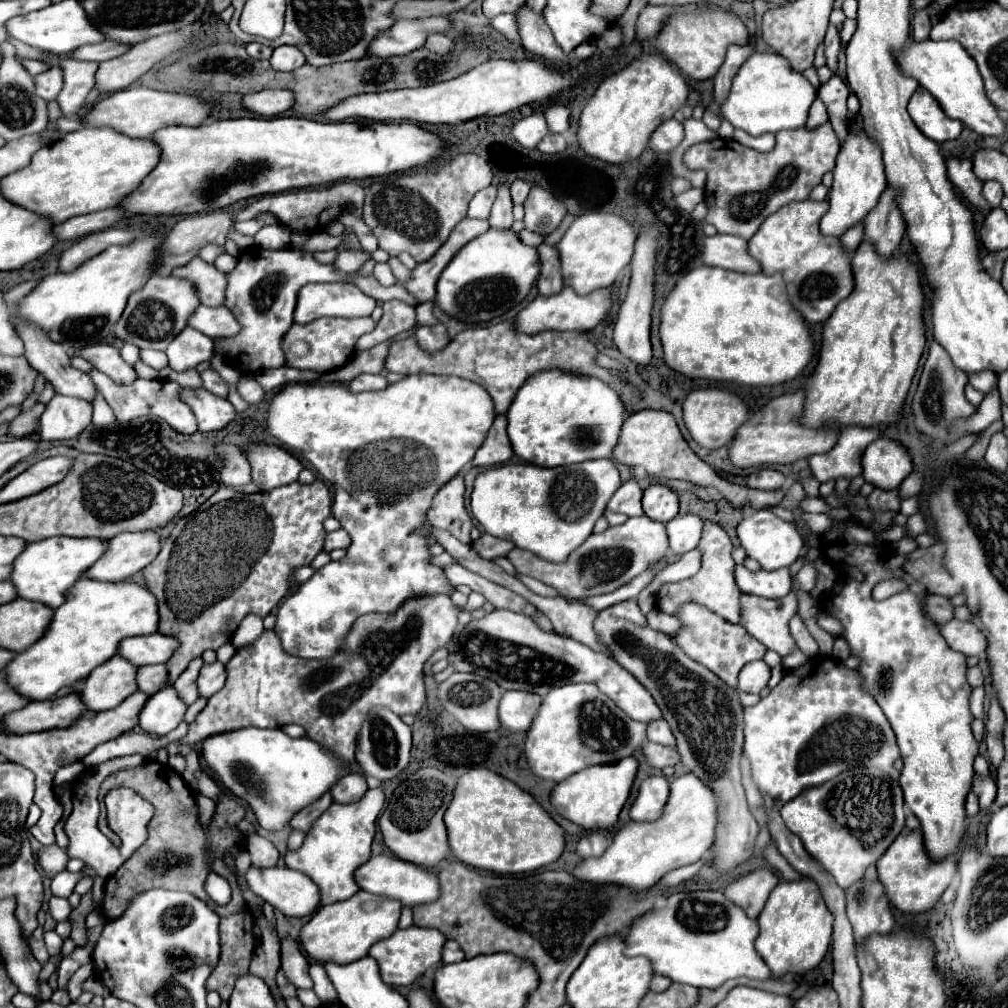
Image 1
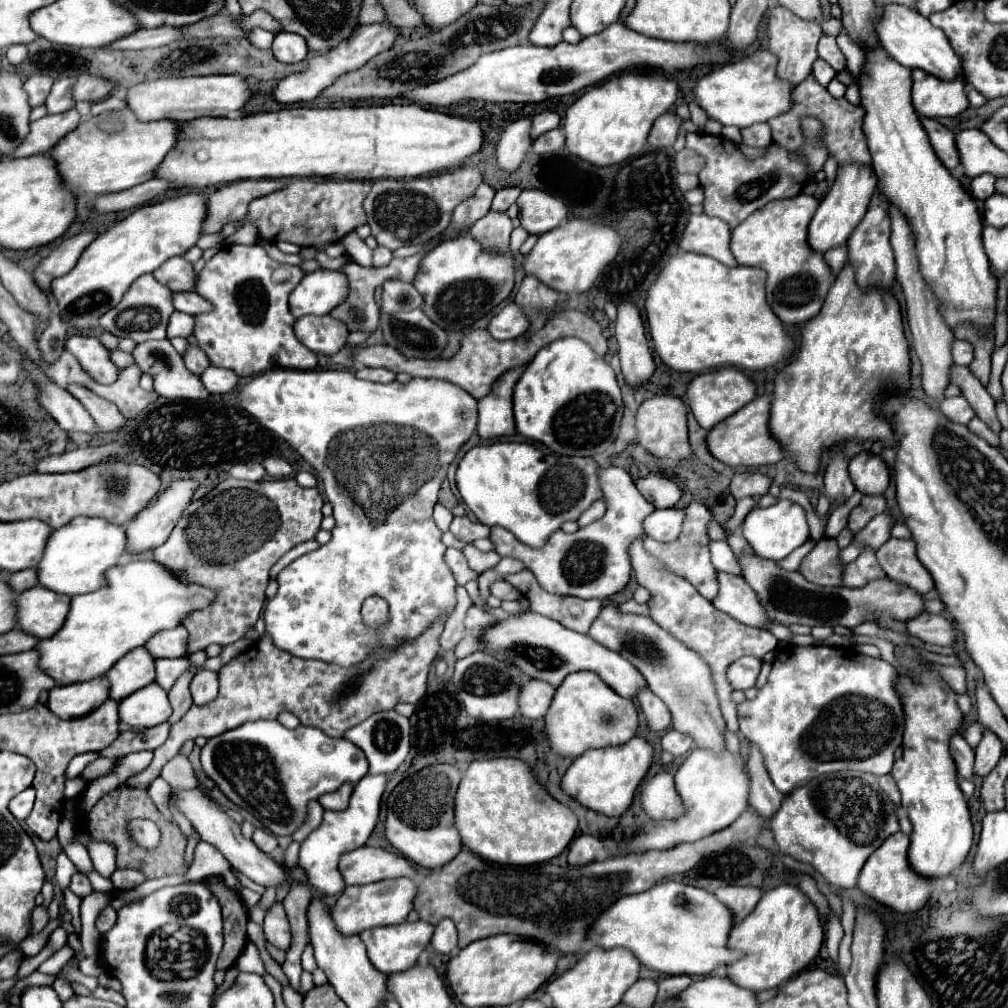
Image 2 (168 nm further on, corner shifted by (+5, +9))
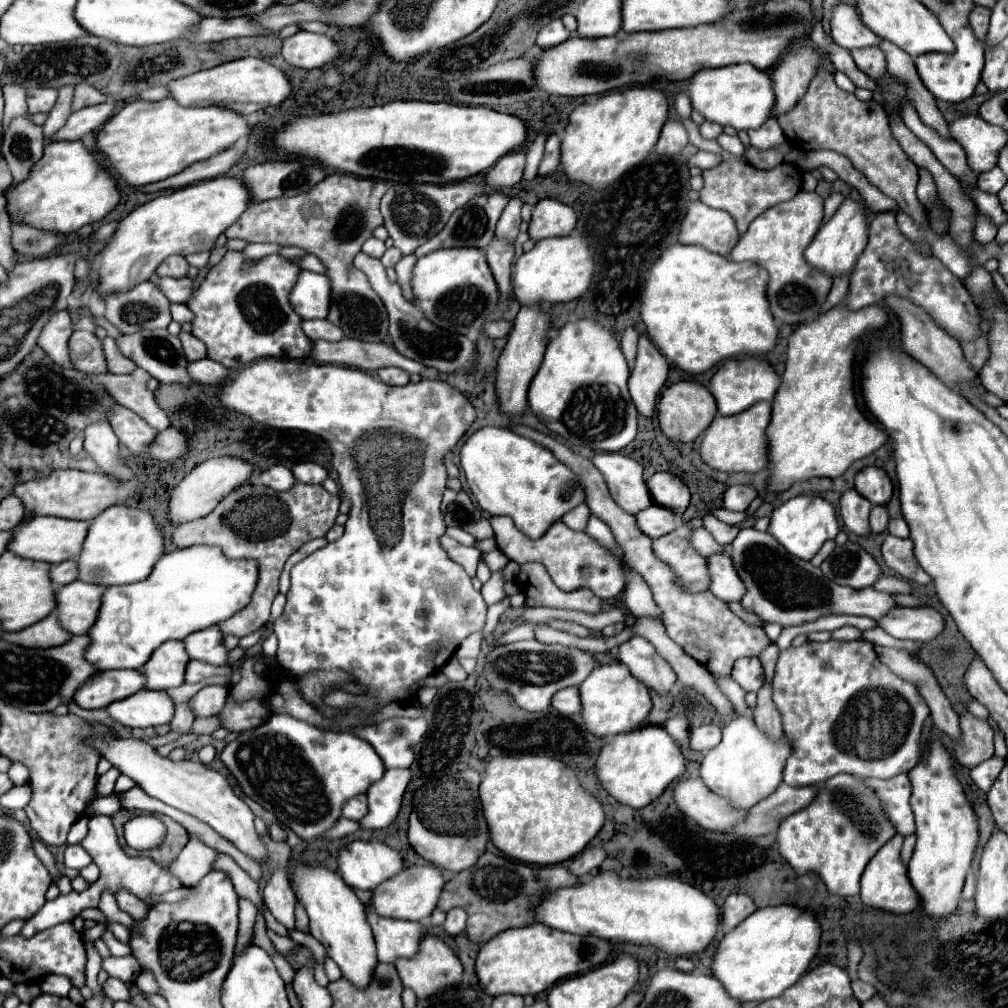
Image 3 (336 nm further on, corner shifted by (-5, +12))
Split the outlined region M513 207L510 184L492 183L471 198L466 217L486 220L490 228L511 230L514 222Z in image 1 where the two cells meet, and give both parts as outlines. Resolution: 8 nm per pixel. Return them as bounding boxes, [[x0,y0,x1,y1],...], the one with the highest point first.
[[466,183,498,219],[487,184,514,230]]

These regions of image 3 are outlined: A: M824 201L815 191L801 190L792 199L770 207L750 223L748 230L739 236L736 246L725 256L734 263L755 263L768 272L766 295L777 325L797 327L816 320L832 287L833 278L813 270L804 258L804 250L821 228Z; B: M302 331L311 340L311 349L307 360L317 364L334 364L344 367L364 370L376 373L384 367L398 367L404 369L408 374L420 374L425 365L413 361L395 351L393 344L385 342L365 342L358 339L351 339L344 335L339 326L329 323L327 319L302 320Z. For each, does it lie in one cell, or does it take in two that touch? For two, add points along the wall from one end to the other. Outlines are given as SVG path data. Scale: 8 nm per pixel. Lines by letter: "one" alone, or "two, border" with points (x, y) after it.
A: one
B: two, border (344, 337), (334, 341), (322, 339), (311, 341)

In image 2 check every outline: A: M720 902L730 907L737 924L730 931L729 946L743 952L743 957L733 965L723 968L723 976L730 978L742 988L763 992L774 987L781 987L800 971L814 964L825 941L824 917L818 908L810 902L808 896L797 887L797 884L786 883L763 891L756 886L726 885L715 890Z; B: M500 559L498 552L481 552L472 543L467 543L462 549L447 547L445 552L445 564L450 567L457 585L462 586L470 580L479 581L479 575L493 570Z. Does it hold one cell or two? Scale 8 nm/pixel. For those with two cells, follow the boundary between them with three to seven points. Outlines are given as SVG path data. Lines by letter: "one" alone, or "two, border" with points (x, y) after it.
A: two, border (764, 892), (753, 908), (737, 921)
B: two, border (461, 549), (461, 553), (469, 566), (479, 574)

